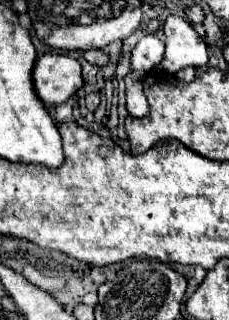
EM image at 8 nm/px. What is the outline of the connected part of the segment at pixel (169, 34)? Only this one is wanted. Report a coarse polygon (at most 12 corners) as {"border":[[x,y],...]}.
{"border":[[180,16],[164,20],[166,52],[158,68],[176,74],[206,66],[206,42]]}

